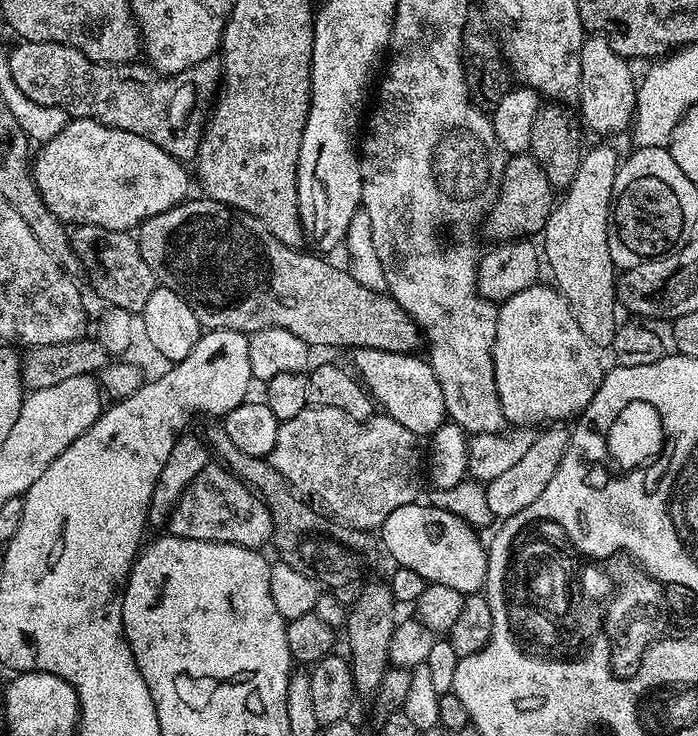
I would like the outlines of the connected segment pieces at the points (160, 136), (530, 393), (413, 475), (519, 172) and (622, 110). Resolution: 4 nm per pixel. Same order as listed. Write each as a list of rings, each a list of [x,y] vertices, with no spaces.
[[[26,40],[17,45],[13,52],[7,53],[7,58],[16,88],[24,99],[33,99],[42,106],[61,107],[72,118],[101,120],[110,128],[126,130],[154,142],[175,160],[195,161],[206,123],[206,109],[217,95],[220,71],[226,68],[219,55],[173,76],[165,76],[151,67],[143,68],[140,62],[95,64],[86,54],[65,44]]]
[[[537,282],[526,290],[522,290],[522,294],[514,294],[514,298],[503,301],[496,314],[496,342],[492,347],[492,361],[494,362],[494,382],[505,421],[512,426],[537,426],[536,424],[548,426],[553,422],[568,422],[564,420],[570,419],[571,416],[572,419],[579,417],[581,412],[588,409],[590,402],[596,396],[596,391],[603,385],[606,368],[605,365],[600,365],[600,356],[601,353],[588,341],[586,334],[582,334],[582,329],[579,328],[570,306],[555,287],[549,286],[547,288],[543,282]]]
[[[309,406],[304,408],[303,412],[297,414],[296,417],[281,421],[274,450],[271,451],[268,461],[286,478],[293,491],[316,503],[326,514],[328,512],[354,528],[360,530],[372,529],[373,531],[379,529],[394,510],[398,510],[401,506],[413,504],[419,499],[420,486],[422,482],[424,483],[424,452],[422,446],[420,448],[418,443],[420,443],[420,440],[416,434],[408,430],[406,426],[402,426],[401,422],[395,421],[394,418],[385,414],[373,414],[368,420],[355,420],[350,415],[343,413],[342,410],[337,410],[334,407],[314,408]]]
[[[512,154],[507,157],[504,177],[500,180],[500,193],[486,217],[488,232],[493,241],[507,242],[532,238],[543,233],[554,207],[554,189],[546,170],[538,166],[531,154]]]
[[[592,34],[585,39],[580,55],[582,74],[578,97],[579,115],[583,123],[587,127],[589,124],[600,138],[612,138],[608,136],[616,136],[619,132],[627,133],[633,126],[638,84],[636,80],[632,81],[632,68],[628,64],[631,63],[619,56],[604,36]]]

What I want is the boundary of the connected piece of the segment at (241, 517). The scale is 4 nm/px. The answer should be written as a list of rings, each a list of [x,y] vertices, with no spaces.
[[[209,462],[202,470],[202,474],[198,474],[198,478],[194,478],[194,482],[190,482],[190,486],[186,486],[182,498],[176,503],[176,509],[172,511],[172,517],[168,520],[166,528],[171,535],[177,536],[178,538],[237,544],[243,548],[260,550],[263,549],[263,544],[266,544],[266,546],[272,544],[274,522],[272,521],[270,510],[260,501],[260,497],[247,484],[240,481],[223,464]]]

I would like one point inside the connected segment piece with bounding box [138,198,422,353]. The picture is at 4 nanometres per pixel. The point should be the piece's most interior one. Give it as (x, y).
(233, 273)

